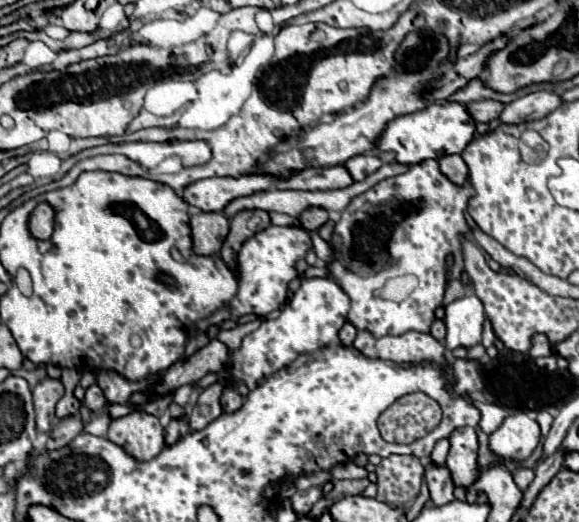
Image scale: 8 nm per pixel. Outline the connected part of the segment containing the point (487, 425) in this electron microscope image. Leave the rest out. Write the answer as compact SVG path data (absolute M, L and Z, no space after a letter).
M475 403L475 405L481 411L481 423L479 423L479 427L485 433L493 433L507 416L507 409L502 406L489 403Z

